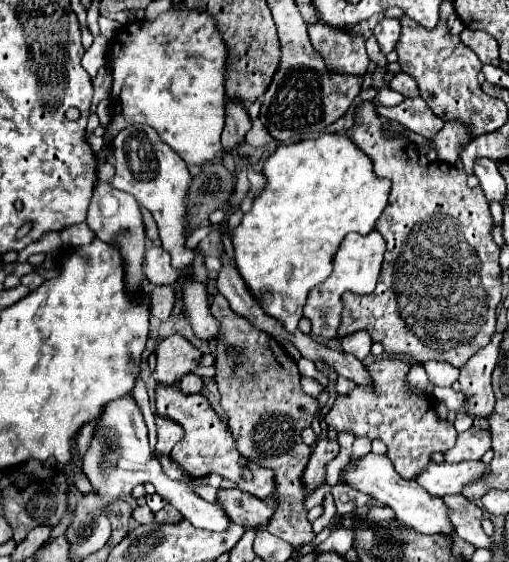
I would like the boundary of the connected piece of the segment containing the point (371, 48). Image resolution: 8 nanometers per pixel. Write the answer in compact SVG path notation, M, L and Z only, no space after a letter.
M370 36L370 38L366 40L366 50L368 56L370 56L370 60L374 60L374 62L380 64L380 66L386 66L386 56L380 52L378 42L374 36Z

